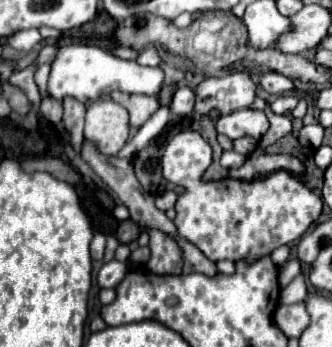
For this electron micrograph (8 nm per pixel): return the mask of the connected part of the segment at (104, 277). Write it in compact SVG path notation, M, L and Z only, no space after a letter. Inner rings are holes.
M120 260L106 262L98 272L98 286L100 288L116 288L124 280L128 270L130 270L128 262L120 262Z

